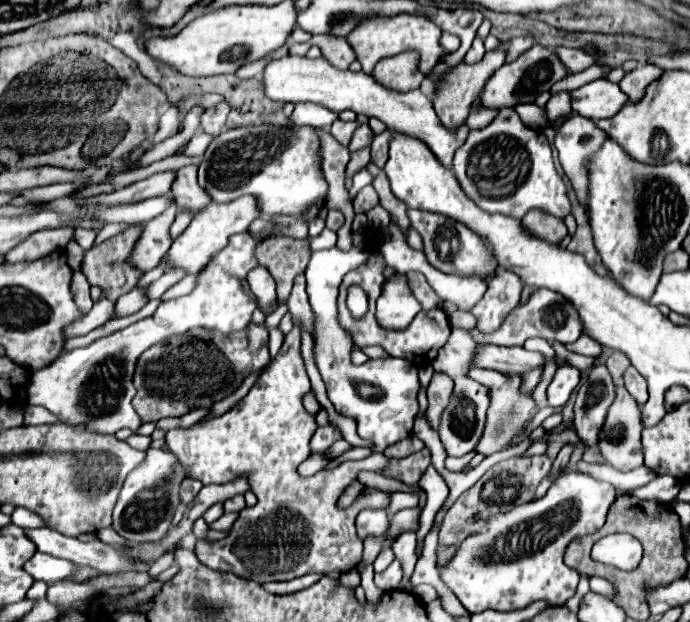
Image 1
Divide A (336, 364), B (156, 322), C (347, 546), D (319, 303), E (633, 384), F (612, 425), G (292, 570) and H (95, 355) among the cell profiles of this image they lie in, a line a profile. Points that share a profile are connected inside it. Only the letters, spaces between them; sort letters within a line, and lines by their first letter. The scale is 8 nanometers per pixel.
A D
B H
C G
E
F

